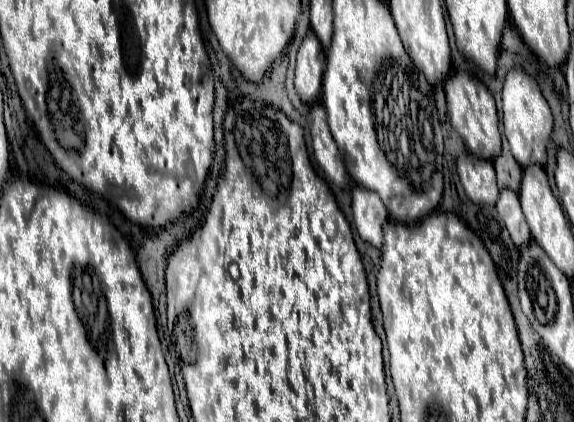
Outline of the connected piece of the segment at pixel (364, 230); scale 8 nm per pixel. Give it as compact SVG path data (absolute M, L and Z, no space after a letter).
M354 188L352 192L352 212L354 212L354 226L358 236L372 244L374 248L382 246L382 224L388 218L386 206L378 198L378 194L366 188Z

